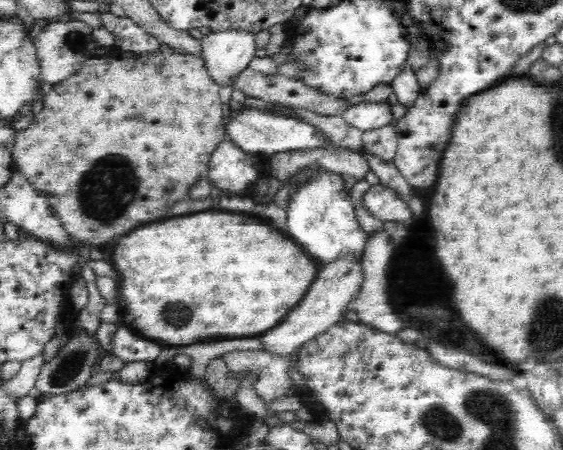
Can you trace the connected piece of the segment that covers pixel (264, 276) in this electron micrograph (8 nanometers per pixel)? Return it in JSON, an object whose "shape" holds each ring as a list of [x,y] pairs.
{"shape":[[[195,213],[195,215],[187,215],[187,217],[175,217],[175,219],[167,219],[167,221],[157,221],[157,223],[149,223],[143,225],[135,231],[131,231],[129,235],[121,237],[115,243],[115,249],[111,253],[113,259],[112,269],[121,275],[121,301],[127,309],[123,309],[120,305],[119,314],[123,320],[122,325],[130,327],[132,332],[147,340],[156,342],[161,347],[167,346],[184,346],[193,345],[193,343],[213,344],[221,340],[237,339],[237,335],[241,337],[251,337],[257,333],[263,333],[271,327],[277,325],[277,321],[281,321],[303,297],[310,286],[314,283],[318,268],[316,265],[301,251],[293,245],[293,241],[287,241],[283,237],[279,237],[279,233],[275,233],[271,227],[257,223],[261,219],[255,217],[247,217],[247,215],[233,215],[233,213]]]}

